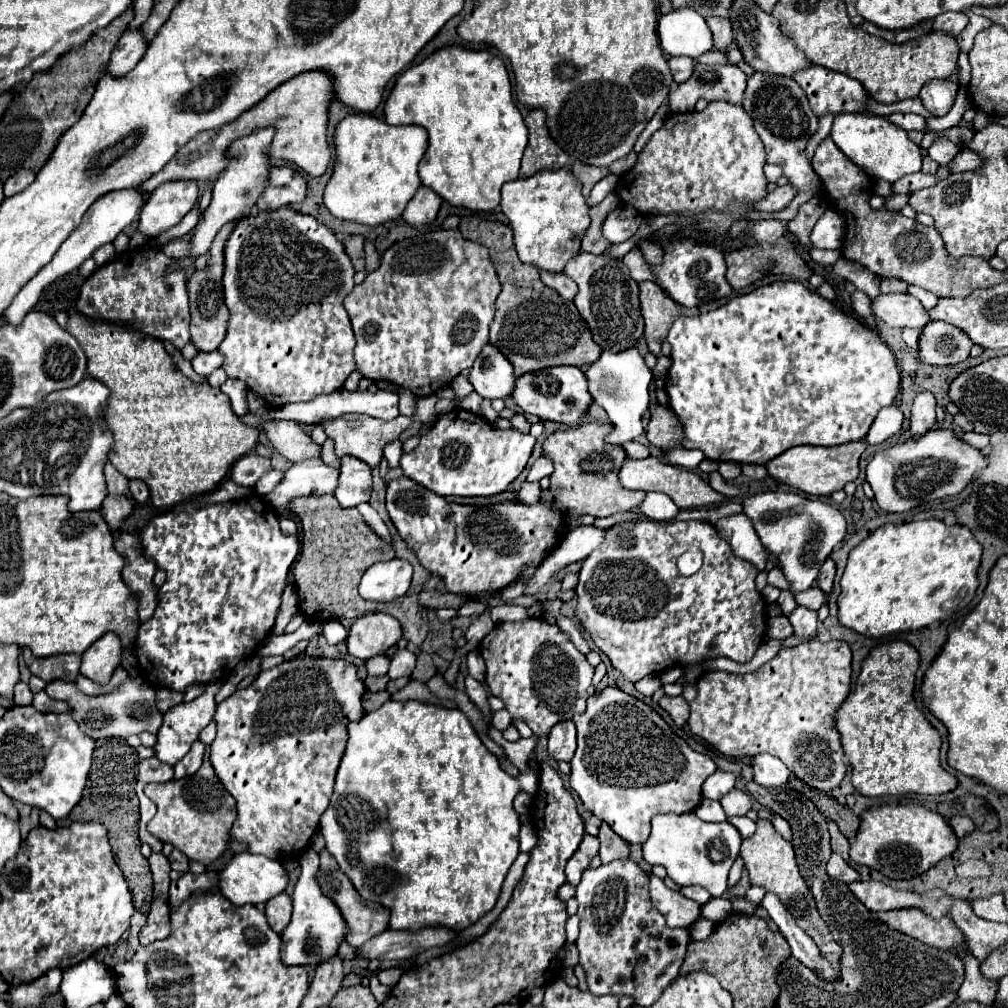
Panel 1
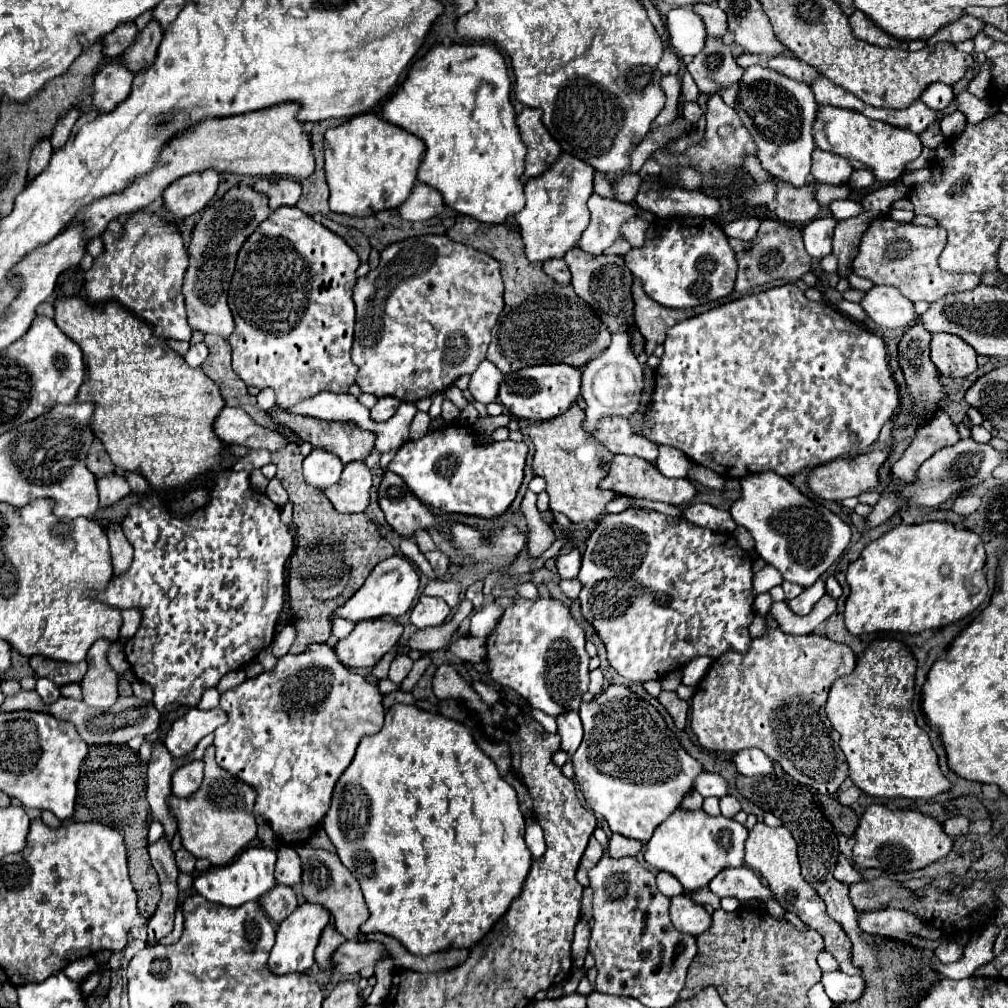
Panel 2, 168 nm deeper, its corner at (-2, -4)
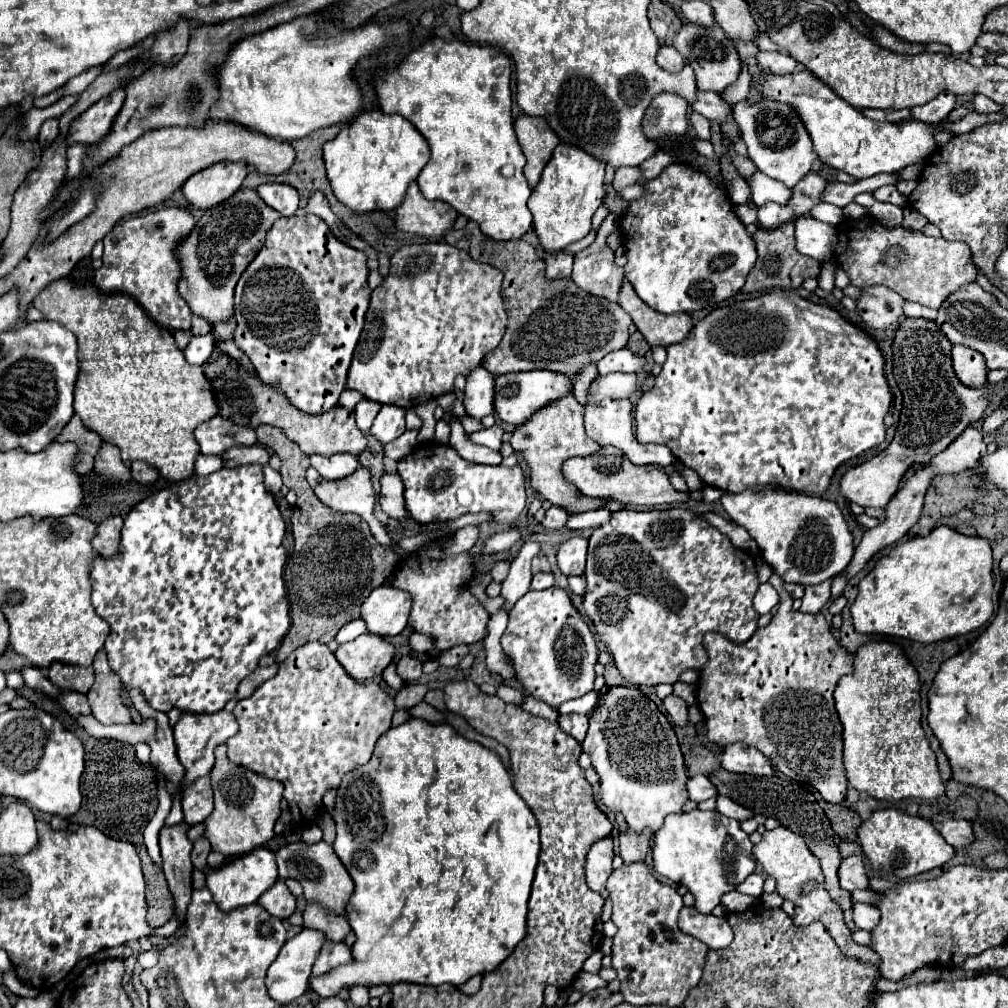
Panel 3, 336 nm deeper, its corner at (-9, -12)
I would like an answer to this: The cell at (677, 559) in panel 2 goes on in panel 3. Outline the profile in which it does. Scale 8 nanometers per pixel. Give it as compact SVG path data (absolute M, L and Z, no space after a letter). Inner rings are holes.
M668 508L668 510L646 510L646 512L634 512L634 510L620 510L620 512L612 512L610 520L598 528L594 528L592 536L590 536L590 546L588 546L588 560L586 560L586 592L584 592L584 614L594 622L596 626L596 634L600 638L602 644L606 644L606 648L610 650L610 654L616 660L616 668L620 670L620 674L626 678L626 682L630 686L658 686L658 684L674 684L678 680L678 676L688 670L688 668L700 668L706 662L706 654L704 654L704 646L702 646L702 638L706 632L720 632L726 634L726 638L734 640L734 642L746 642L758 628L758 614L752 608L752 598L760 586L758 576L756 576L756 566L754 560L748 552L738 550L736 546L732 546L732 542L720 532L716 530L712 524L708 524L700 514L694 514L692 510L684 510L684 508ZM674 594L680 594L682 600L680 604L674 604Z

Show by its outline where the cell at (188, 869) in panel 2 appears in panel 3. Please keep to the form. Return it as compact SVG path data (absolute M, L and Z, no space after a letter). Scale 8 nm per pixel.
M200 836L196 842L194 842L194 850L192 850L192 864L194 868L200 868L200 870L206 870L206 858L210 854L210 842L206 836Z

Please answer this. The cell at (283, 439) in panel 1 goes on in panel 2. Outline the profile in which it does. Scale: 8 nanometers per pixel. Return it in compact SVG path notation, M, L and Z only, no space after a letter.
M223 408L215 422L215 434L227 444L243 444L249 448L265 448L277 452L289 444L287 436L279 430L259 426L241 408Z

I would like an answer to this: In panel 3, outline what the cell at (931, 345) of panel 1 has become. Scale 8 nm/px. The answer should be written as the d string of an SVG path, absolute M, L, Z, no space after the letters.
M952 346L952 362L960 382L964 382L970 388L986 386L988 368L982 354L968 346Z

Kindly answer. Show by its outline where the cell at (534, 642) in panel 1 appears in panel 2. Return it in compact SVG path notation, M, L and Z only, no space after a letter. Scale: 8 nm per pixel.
M517 596L515 600L517 600L515 606L511 606L511 608L505 610L505 614L503 614L501 620L499 620L499 624L497 624L497 626L493 628L493 632L487 636L487 658L485 658L485 662L487 662L487 666L489 666L491 678L493 678L499 686L515 690L521 698L525 698L525 702L527 702L531 708L537 708L537 710L541 710L541 712L553 716L553 718L557 718L557 716L561 716L561 714L565 714L565 712L569 712L569 710L579 710L579 706L581 706L581 702L583 702L583 694L589 692L589 668L587 668L587 666L589 666L589 654L585 652L585 632L583 632L583 628L581 628L581 626L577 624L577 620L571 616L569 608L567 608L565 604L561 604L559 600L539 598L537 602L527 602L527 600L519 598L519 596Z

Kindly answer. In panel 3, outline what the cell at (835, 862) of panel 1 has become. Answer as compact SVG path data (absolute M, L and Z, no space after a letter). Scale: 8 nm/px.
M860 856L842 858L842 864L838 868L838 878L840 878L840 886L848 892L858 888L868 888L868 874Z

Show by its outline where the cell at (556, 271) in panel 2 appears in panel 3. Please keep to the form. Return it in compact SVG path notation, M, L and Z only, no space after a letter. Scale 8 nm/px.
M570 252L544 254L546 276L548 276L548 278L570 278L570 272L572 272L572 260L574 260L574 256L572 256Z

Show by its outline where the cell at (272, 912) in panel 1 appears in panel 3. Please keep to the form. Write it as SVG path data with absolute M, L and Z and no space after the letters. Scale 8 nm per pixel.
M278 880L274 886L270 886L270 890L266 890L260 898L258 904L270 912L276 918L288 918L294 910L296 910L296 898L292 896L292 892L288 890L288 886Z

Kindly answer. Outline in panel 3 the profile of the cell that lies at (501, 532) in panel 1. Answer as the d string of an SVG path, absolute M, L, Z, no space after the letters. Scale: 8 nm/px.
M388 474L380 478L380 508L394 520L406 518L406 508L404 508L404 486L402 478L398 474Z

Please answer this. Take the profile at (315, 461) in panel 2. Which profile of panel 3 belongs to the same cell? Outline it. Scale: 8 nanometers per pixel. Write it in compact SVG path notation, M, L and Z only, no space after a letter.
M312 454L310 456L312 468L316 468L324 478L336 480L336 478L346 478L358 468L358 460L352 454L334 454L334 456L320 456Z

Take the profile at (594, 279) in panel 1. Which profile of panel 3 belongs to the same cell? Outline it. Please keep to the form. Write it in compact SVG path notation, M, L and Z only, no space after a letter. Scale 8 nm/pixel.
M609 213L604 219L596 240L580 250L574 256L574 270L572 280L594 296L608 298L612 302L618 300L618 292L622 286L624 272L614 262L614 252L606 246L606 236L618 230L619 218L614 213Z

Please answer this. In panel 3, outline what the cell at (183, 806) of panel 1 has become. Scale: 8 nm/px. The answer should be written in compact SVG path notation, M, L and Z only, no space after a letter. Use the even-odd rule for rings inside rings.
M226 744L216 746L216 764L210 772L212 790L214 790L214 812L208 816L206 838L212 844L212 850L222 852L224 856L242 856L264 842L268 842L274 832L274 824L280 816L280 802L284 784L274 778L266 778L248 768L242 768L228 760ZM244 774L244 788L242 788Z

